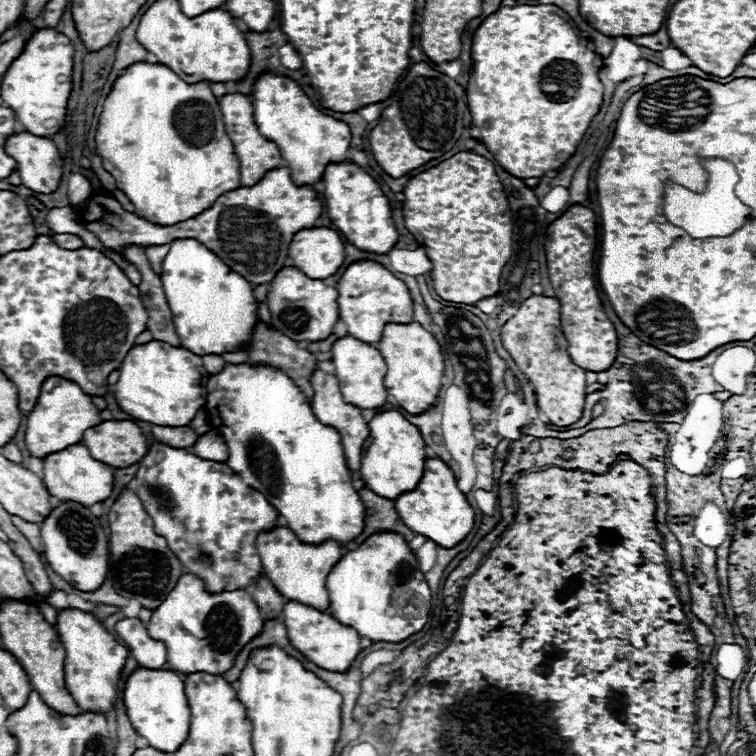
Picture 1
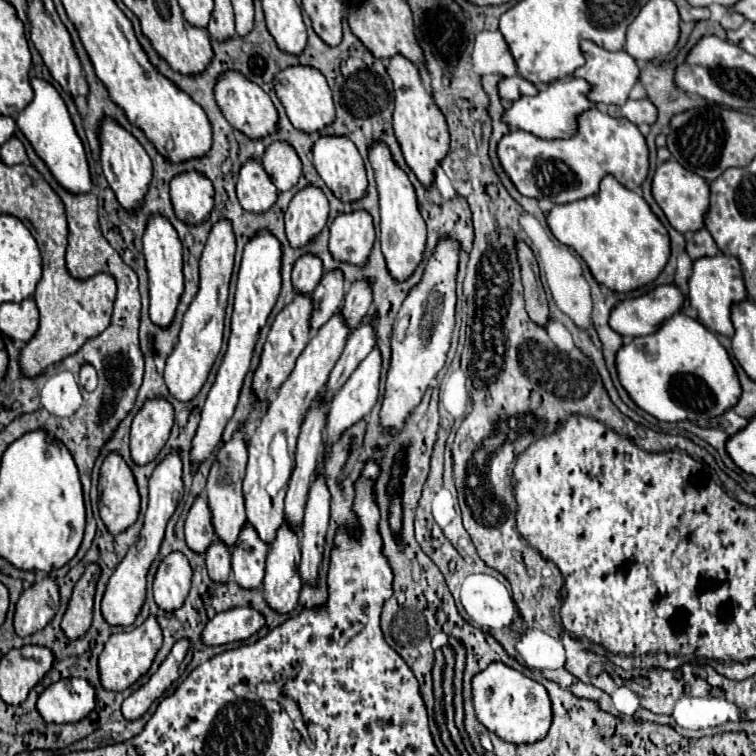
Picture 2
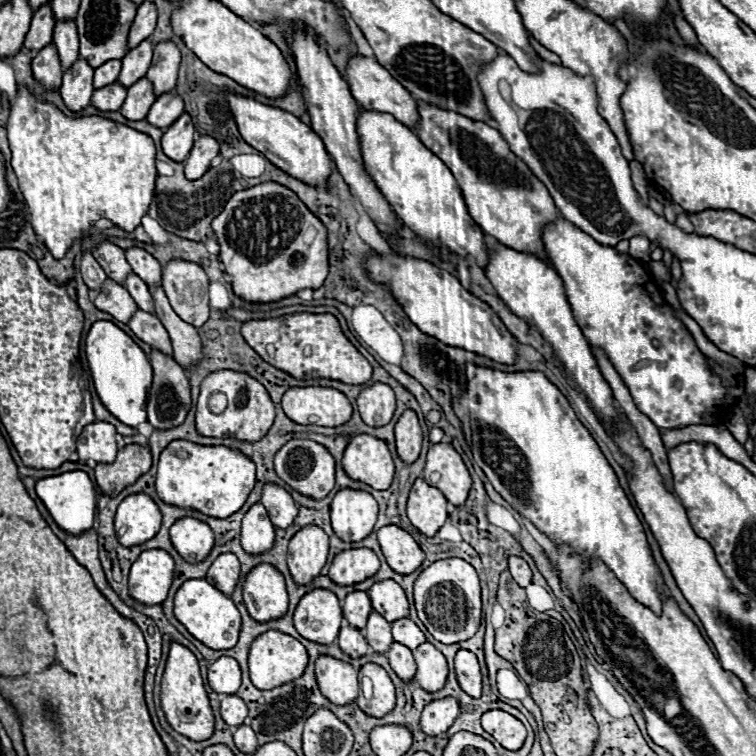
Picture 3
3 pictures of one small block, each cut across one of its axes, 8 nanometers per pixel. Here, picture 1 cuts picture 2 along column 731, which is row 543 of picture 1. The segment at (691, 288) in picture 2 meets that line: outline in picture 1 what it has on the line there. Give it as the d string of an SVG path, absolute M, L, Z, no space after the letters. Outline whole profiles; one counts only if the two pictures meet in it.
M274 526L272 530L258 534L256 550L262 562L264 574L276 586L278 592L282 592L288 600L300 600L318 610L328 608L330 598L326 590L326 576L342 556L342 548L334 540L326 540L322 544L306 544L290 528Z

